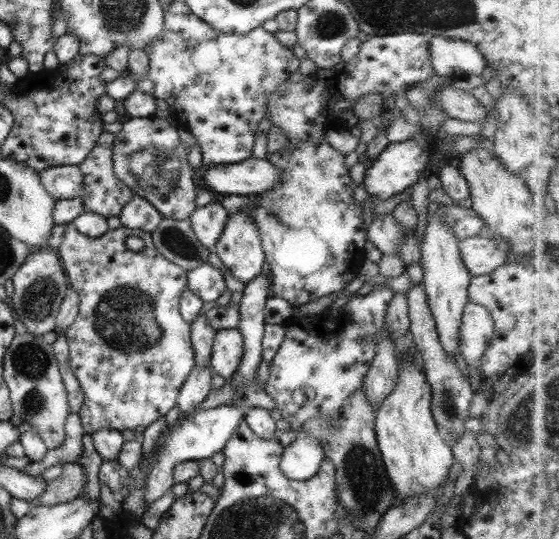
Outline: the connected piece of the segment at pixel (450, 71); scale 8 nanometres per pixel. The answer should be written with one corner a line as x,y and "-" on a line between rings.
431,37
428,51
437,76
455,76
459,79
467,74
479,76
486,67
485,59
477,47
460,39

